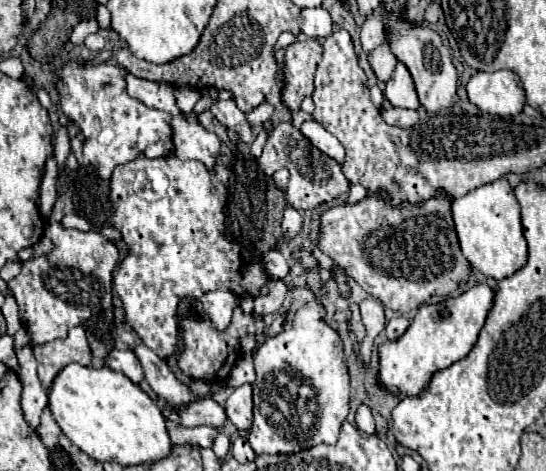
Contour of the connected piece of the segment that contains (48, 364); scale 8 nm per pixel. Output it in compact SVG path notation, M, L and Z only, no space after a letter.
M82 325L72 327L62 343L48 343L48 345L34 347L34 357L38 361L38 377L44 389L48 391L52 379L58 375L58 371L64 365L72 361L78 361L80 365L90 365L92 353L88 347L84 327Z

